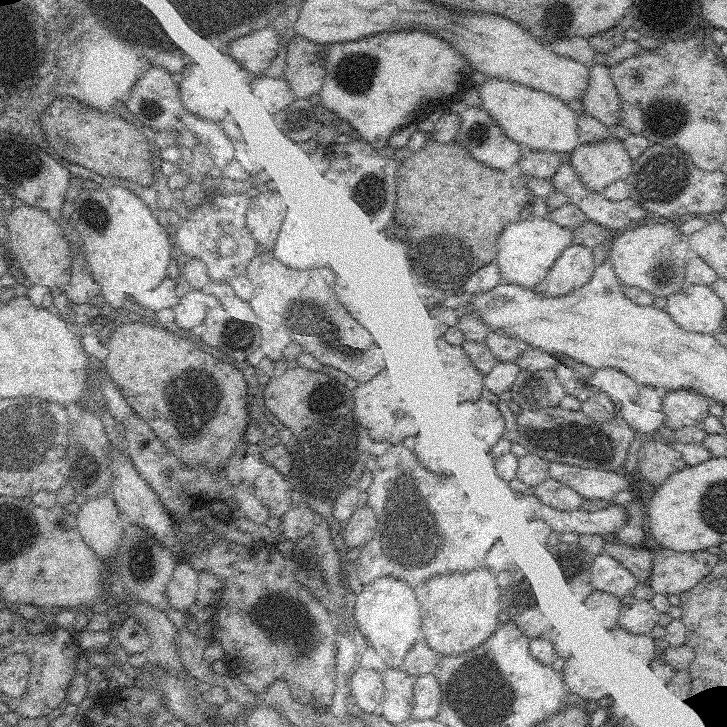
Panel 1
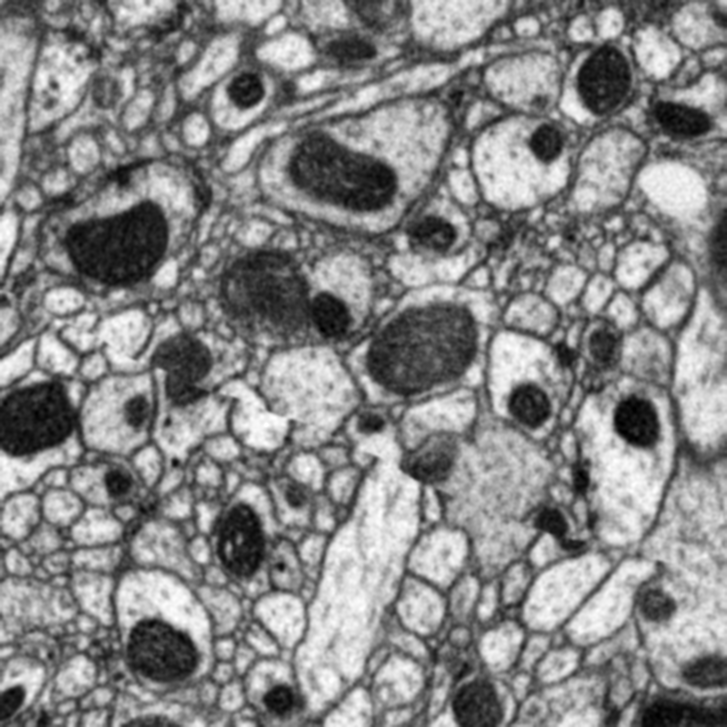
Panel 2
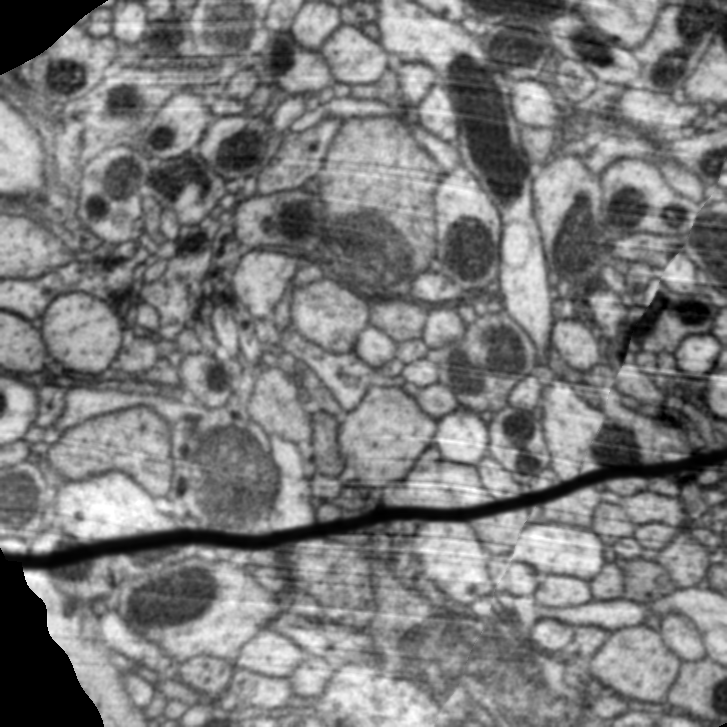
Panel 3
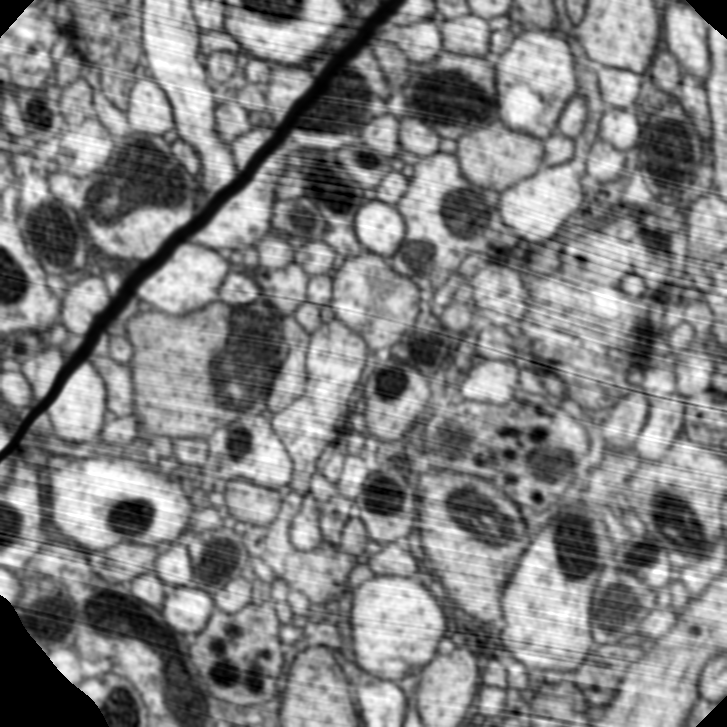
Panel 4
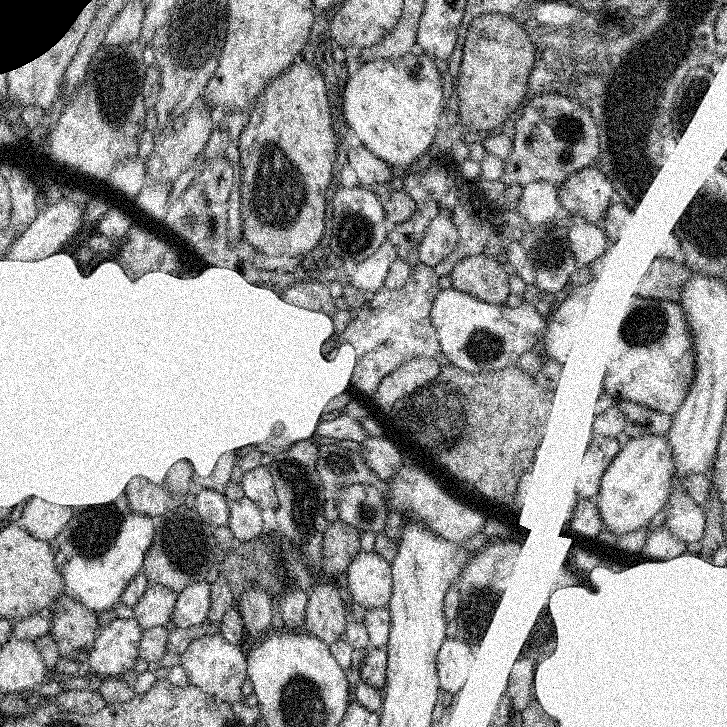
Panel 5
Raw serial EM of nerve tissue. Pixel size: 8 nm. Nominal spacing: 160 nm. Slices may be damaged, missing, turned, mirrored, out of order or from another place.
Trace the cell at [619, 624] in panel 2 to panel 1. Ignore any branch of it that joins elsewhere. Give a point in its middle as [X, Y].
[368, 1]

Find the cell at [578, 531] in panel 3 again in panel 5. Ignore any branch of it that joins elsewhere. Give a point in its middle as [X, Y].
[103, 550]

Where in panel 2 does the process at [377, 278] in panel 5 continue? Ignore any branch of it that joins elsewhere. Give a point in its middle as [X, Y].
[414, 271]

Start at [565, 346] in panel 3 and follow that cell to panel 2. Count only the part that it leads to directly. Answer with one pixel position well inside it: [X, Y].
[284, 614]

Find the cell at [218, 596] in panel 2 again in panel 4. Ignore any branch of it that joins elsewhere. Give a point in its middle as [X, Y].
[291, 87]

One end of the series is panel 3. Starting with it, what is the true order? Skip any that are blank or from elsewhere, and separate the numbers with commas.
3, 4, 5, 1, 2

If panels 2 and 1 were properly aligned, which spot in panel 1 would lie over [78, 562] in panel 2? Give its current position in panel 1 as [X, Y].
[656, 587]

